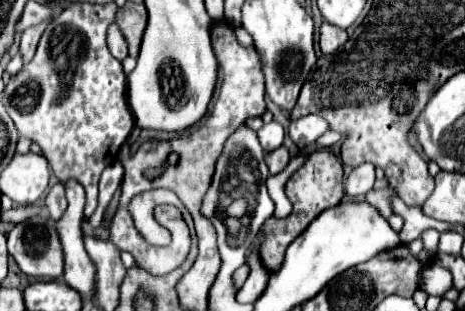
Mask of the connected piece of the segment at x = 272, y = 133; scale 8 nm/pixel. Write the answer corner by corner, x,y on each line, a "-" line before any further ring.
273,119
271,123
265,123
265,125
257,131
259,143
261,143
261,147
263,147
265,151
277,149
277,147
283,143
283,135
285,135
285,131
283,131
281,123
277,123
275,119

